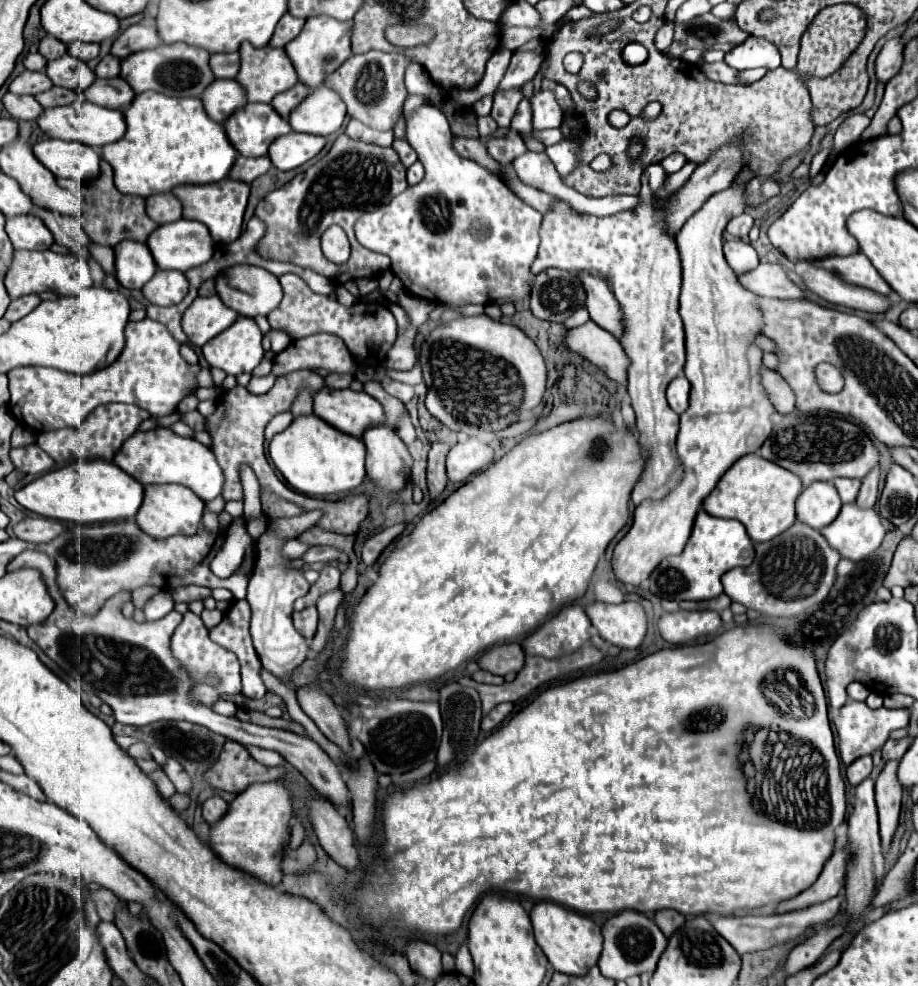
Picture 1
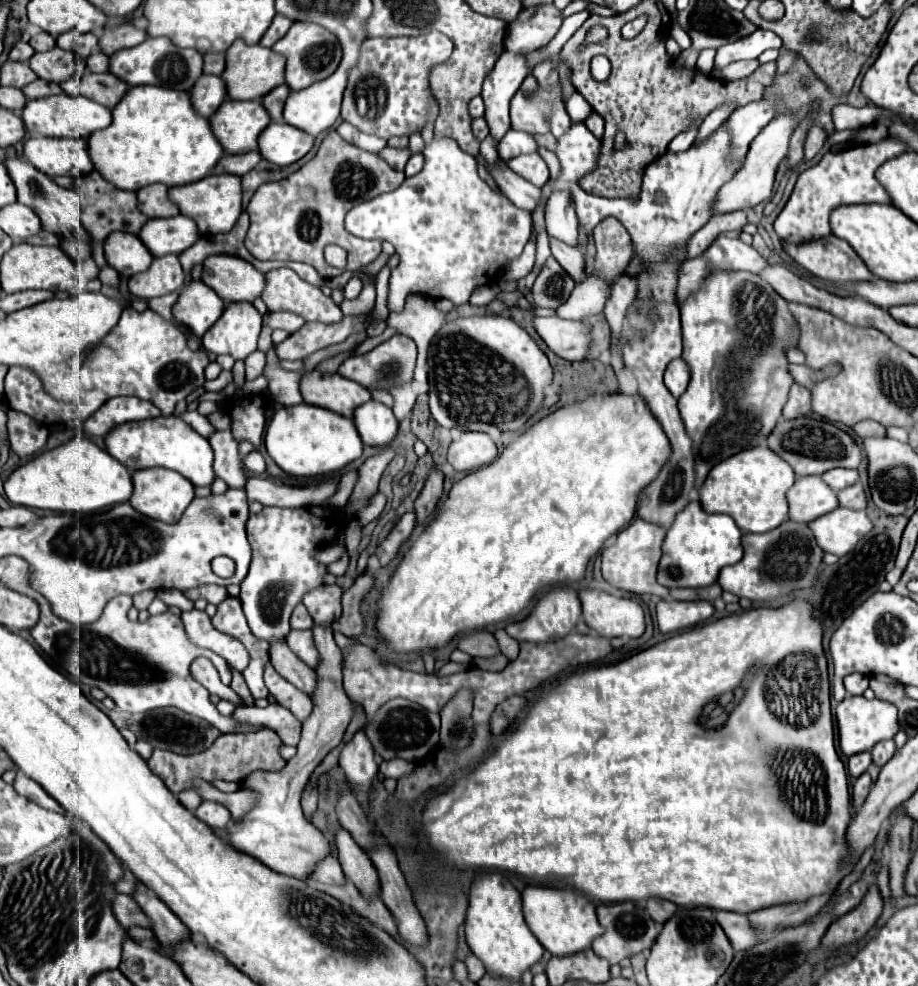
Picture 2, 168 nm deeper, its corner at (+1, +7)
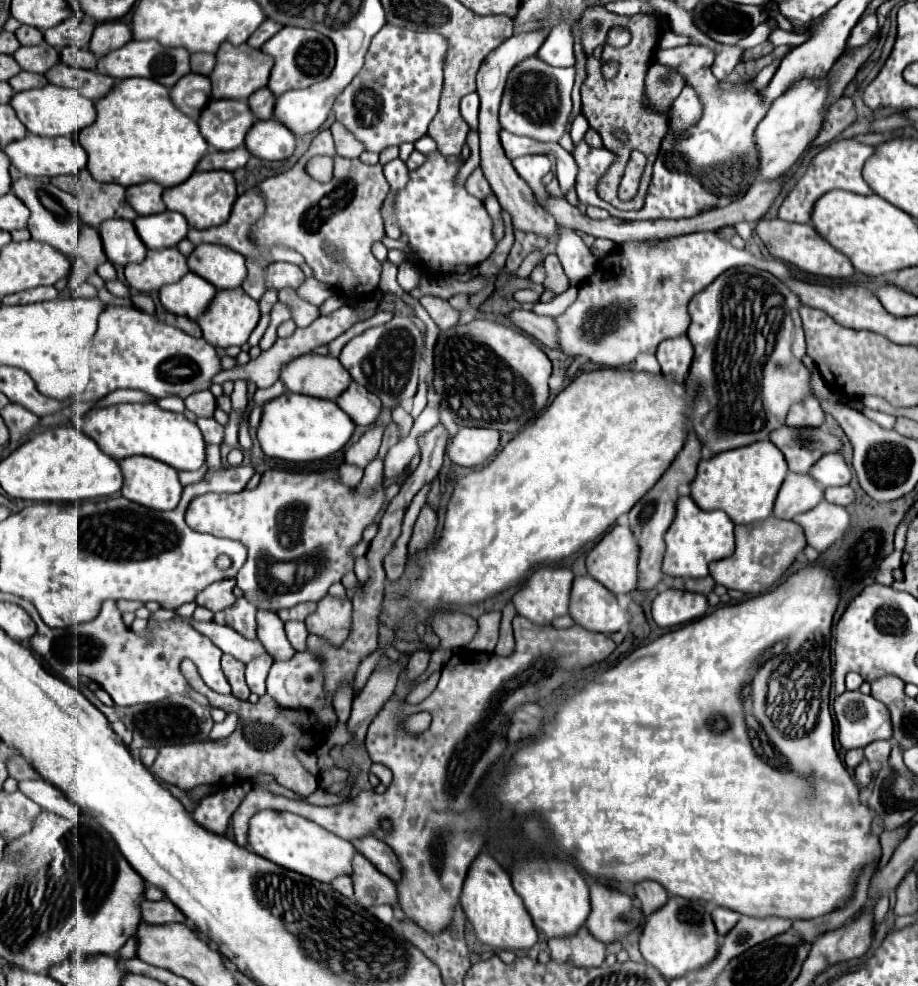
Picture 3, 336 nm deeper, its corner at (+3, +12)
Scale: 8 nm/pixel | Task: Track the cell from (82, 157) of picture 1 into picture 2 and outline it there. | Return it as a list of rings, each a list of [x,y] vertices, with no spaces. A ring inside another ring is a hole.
[[[32,137],[24,143],[24,157],[48,177],[70,175],[82,177],[94,171],[84,139]]]

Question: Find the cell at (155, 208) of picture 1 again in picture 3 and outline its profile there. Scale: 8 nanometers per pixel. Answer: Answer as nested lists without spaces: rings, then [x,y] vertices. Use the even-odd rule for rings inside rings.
[[[144,182],[126,188],[126,200],[136,210],[136,214],[158,214],[164,212],[166,206],[162,202],[162,186],[156,182]]]

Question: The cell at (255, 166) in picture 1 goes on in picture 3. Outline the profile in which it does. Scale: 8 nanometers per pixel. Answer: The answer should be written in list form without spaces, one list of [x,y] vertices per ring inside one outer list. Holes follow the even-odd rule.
[[[236,148],[230,152],[210,150],[202,156],[196,170],[228,170],[228,172],[234,172],[236,168],[242,168],[248,162],[248,158],[250,158],[250,152],[246,148]]]

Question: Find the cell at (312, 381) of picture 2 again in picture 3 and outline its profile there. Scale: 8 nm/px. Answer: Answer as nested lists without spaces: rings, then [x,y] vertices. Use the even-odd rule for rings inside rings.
[[[310,352],[292,360],[292,364],[284,364],[280,380],[290,392],[336,400],[348,388],[352,376],[338,358]]]

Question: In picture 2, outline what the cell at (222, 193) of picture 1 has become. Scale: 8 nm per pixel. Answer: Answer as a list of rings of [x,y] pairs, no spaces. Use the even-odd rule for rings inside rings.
[[[208,175],[196,183],[180,185],[170,189],[170,199],[180,207],[182,215],[192,217],[198,223],[202,235],[218,235],[228,233],[242,213],[242,189],[240,177],[234,175]]]

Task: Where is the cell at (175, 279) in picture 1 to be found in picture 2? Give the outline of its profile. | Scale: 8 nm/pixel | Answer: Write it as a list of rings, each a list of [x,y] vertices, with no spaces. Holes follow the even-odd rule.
[[[166,255],[154,259],[148,271],[130,277],[128,287],[132,295],[140,299],[152,299],[180,289],[182,283],[184,283],[184,271],[180,267],[178,257]]]

